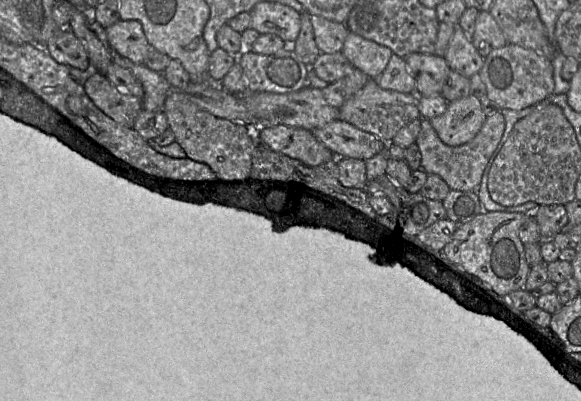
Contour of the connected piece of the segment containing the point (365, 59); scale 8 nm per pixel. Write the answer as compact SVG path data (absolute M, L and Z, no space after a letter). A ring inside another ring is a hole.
M352 32L347 34L341 52L352 67L373 79L383 72L393 53L388 47Z

